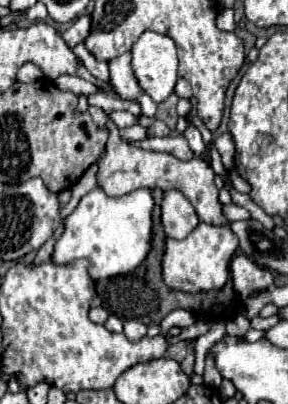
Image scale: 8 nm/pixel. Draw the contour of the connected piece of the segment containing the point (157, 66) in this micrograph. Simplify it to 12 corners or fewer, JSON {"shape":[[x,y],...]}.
{"shape":[[145,31],[131,49],[141,89],[165,101],[178,80],[173,39]]}

